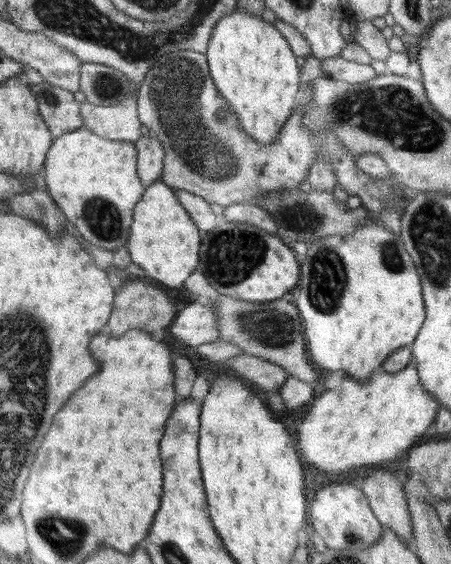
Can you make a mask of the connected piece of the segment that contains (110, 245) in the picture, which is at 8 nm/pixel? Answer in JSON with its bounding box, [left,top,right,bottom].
[41,127,145,251]

